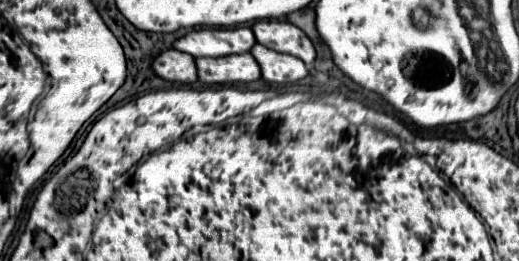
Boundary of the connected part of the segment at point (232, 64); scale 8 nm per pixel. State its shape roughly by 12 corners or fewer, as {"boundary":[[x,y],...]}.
{"boundary":[[245,54],[197,58],[203,84],[259,80],[259,64]]}

